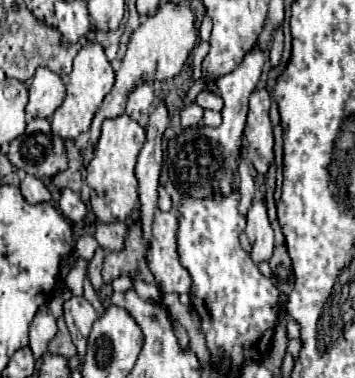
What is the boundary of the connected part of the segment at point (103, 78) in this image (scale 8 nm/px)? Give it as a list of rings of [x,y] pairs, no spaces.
[[[88,41],[74,57],[74,69],[66,85],[66,99],[52,115],[50,123],[54,127],[54,133],[62,135],[62,139],[76,139],[80,133],[88,131],[102,99],[110,93],[112,85],[114,85],[114,69],[106,59],[104,47],[96,41]]]

